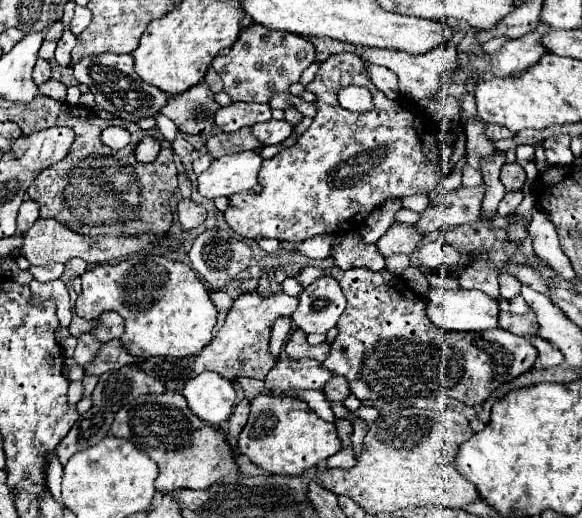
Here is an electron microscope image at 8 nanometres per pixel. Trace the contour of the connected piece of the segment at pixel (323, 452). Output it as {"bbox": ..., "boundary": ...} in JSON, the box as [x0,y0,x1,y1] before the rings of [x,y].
{"bbox":[238,395,340,475],"boundary":[[[258,395],[250,401],[250,417],[238,437],[238,451],[246,455],[254,465],[258,465],[266,473],[278,475],[302,475],[306,469],[316,467],[318,461],[328,459],[332,453],[340,451],[340,439],[336,435],[334,423],[320,419],[304,401],[290,395]]]}

